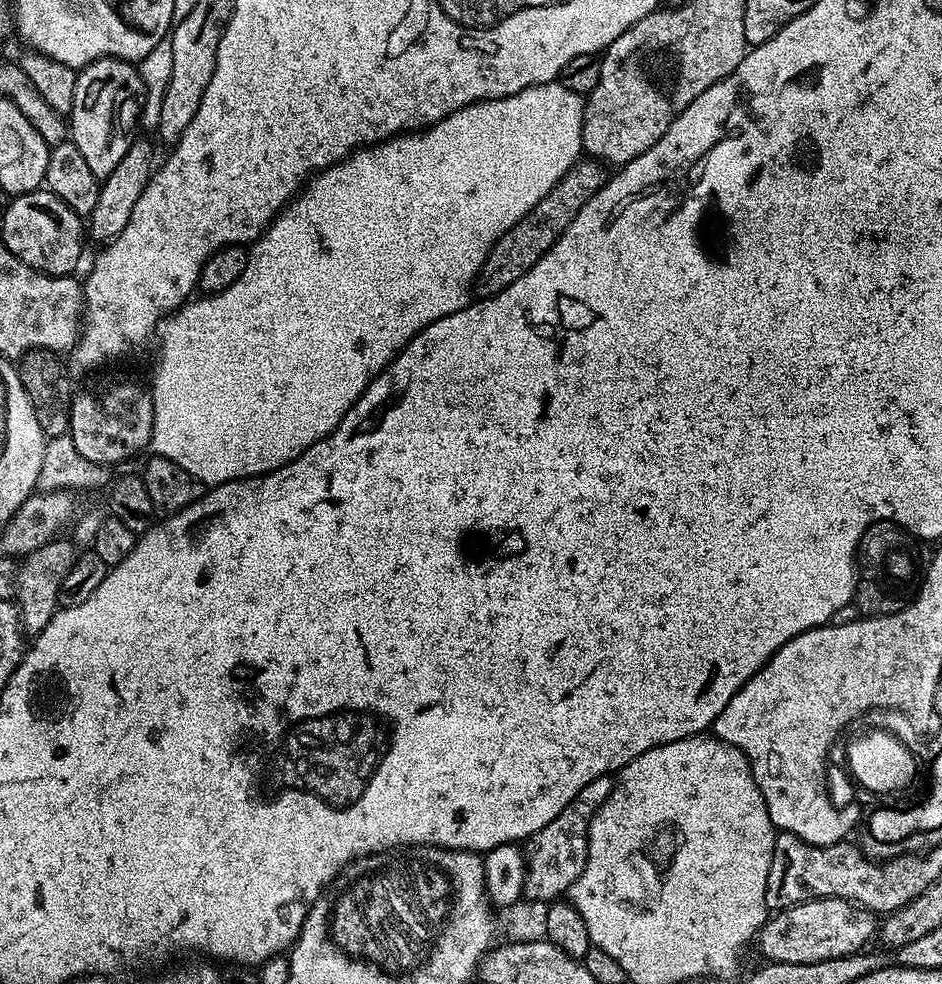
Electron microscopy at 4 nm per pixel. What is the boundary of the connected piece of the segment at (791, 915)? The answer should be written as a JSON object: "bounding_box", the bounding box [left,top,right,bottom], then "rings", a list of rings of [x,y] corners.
{"bounding_box":[759,898,878,964],"rings":[[[808,898],[802,904],[794,904],[790,908],[779,909],[771,918],[764,921],[759,930],[760,952],[765,961],[774,964],[809,964],[833,960],[839,956],[849,956],[851,952],[861,951],[868,939],[878,932],[878,920],[867,908],[861,908],[851,900],[834,900],[831,898]]]}

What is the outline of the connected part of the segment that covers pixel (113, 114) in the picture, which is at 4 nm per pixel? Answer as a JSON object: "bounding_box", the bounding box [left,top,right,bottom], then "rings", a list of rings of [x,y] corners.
{"bounding_box":[70,56,144,182],"rings":[[[107,56],[79,69],[76,73],[74,106],[70,113],[70,139],[86,158],[90,170],[103,182],[122,162],[137,135],[136,123],[142,120],[144,83],[139,67],[127,60]]]}

